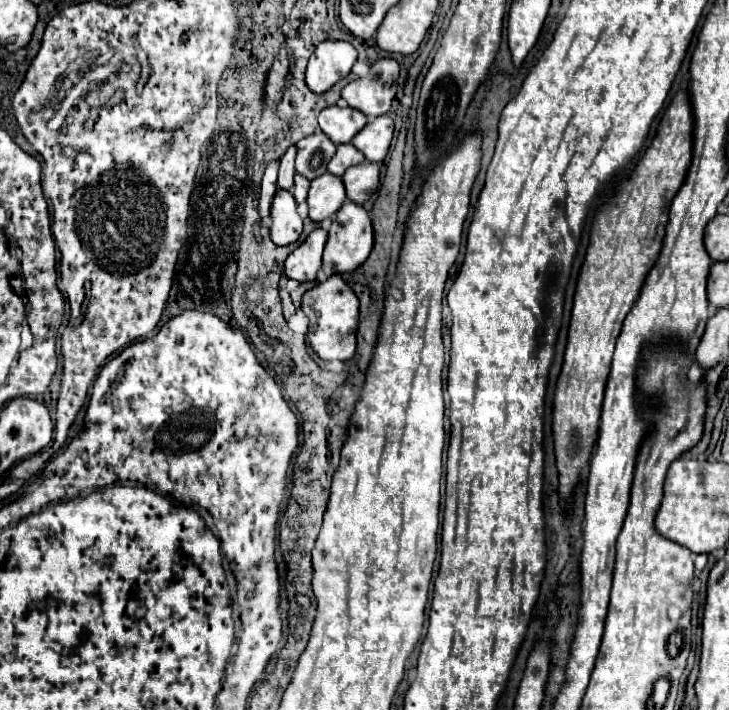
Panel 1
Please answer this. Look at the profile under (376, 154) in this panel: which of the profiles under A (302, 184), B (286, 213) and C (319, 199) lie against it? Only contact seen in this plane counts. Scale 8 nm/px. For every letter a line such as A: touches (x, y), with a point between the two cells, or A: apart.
A: apart
B: apart
C: apart

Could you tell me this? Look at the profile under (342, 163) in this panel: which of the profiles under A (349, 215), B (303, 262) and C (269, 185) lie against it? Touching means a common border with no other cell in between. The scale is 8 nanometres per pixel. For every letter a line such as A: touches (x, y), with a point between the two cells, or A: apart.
A: apart
B: apart
C: apart

